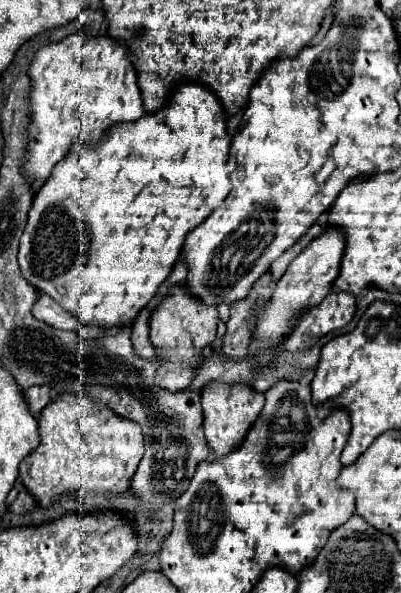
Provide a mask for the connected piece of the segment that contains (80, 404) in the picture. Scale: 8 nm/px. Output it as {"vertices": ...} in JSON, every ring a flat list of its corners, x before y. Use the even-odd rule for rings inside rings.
{"vertices":[[77,394,57,396,57,400,39,414,39,436,41,436,41,444,21,462,19,478,25,490,43,508,53,506,55,500,67,492,81,492,81,490,111,492,111,494,127,492,131,486,131,478,137,470,137,464,145,454,145,442,139,424,131,420,123,420,121,416,113,414,109,408,97,406,93,400]]}

